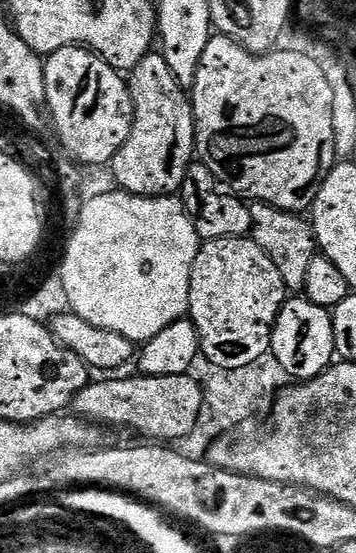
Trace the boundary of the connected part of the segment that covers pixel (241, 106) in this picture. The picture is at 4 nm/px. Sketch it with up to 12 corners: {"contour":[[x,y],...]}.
{"contour":[[206,43],[196,157],[307,214],[338,164],[317,63]]}

